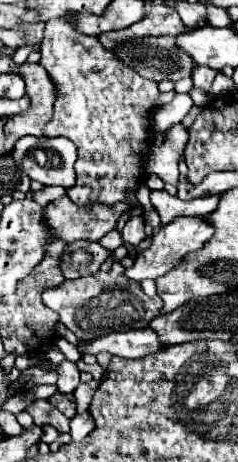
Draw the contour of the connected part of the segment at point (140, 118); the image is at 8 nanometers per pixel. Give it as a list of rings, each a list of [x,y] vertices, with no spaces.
[[[68,16],[54,18],[46,22],[44,40],[40,44],[40,66],[48,72],[56,88],[54,116],[46,124],[44,132],[48,138],[66,136],[78,148],[78,166],[76,166],[76,184],[66,190],[68,198],[80,208],[90,208],[94,202],[104,206],[114,206],[116,202],[126,202],[128,190],[136,192],[142,184],[144,172],[144,154],[150,154],[152,146],[152,124],[150,112],[154,110],[156,98],[160,96],[158,84],[154,80],[142,78],[134,68],[126,66],[114,52],[104,50],[96,38],[88,38],[72,26],[68,26]]]

